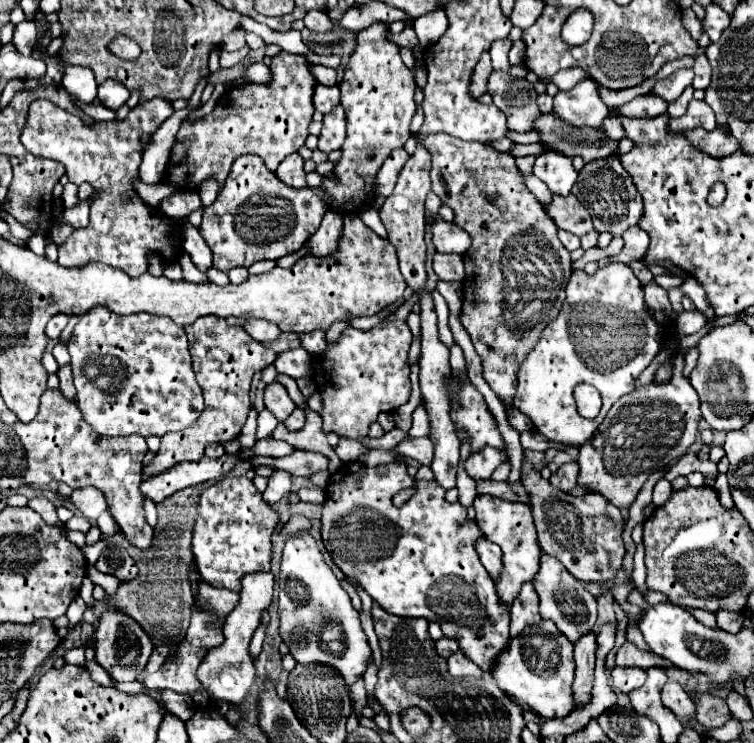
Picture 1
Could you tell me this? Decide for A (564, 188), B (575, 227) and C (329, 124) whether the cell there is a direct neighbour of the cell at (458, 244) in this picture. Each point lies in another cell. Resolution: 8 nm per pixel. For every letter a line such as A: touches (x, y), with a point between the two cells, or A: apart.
A: apart
B: apart
C: apart

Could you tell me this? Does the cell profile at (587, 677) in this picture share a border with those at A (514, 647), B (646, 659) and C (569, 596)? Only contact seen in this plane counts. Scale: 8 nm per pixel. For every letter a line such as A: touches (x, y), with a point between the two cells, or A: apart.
A: touches (573, 677)
B: apart
C: touches (582, 635)

